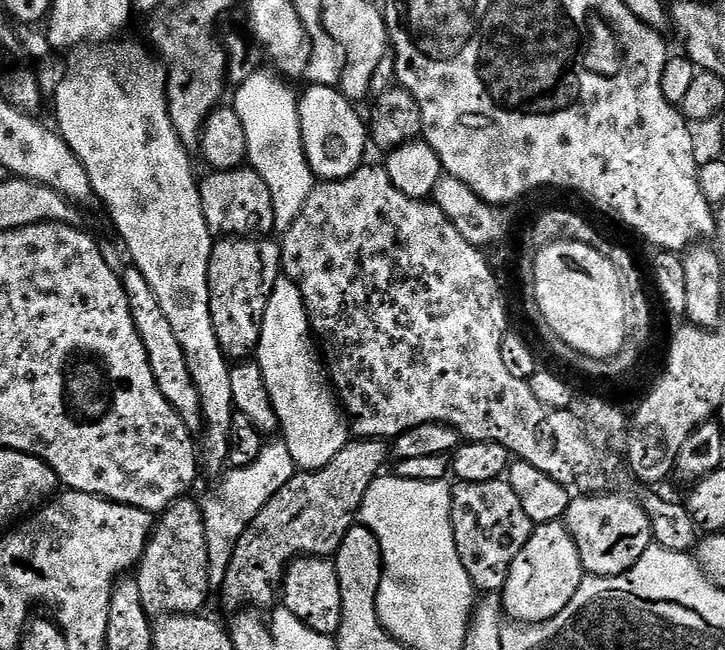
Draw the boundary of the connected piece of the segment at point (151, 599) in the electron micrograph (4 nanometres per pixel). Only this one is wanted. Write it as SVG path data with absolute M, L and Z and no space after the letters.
M192 498L176 500L159 513L154 531L142 554L134 577L142 594L142 606L152 618L191 616L199 613L208 600L208 547L204 510Z

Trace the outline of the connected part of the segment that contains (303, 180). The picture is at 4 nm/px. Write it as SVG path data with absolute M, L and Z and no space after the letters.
M258 70L250 78L239 81L234 107L246 130L247 163L266 182L274 202L274 229L283 234L294 226L298 214L302 214L302 206L306 206L306 198L310 198L318 180L312 175L302 142L297 93L292 93L287 79L272 72Z

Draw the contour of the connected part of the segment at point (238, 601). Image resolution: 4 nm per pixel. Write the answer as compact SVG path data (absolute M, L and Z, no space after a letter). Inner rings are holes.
M352 438L345 448L338 450L338 458L322 466L319 472L297 471L296 476L290 478L290 482L286 482L286 486L282 486L282 490L278 490L270 502L266 502L266 506L262 506L262 514L258 514L258 518L246 526L242 538L238 538L222 589L225 606L231 610L240 610L245 606L252 610L271 609L277 603L284 583L284 571L293 560L301 556L335 557L346 534L357 523L366 490L381 475L383 468L380 467L387 460L390 460L390 448L385 441Z

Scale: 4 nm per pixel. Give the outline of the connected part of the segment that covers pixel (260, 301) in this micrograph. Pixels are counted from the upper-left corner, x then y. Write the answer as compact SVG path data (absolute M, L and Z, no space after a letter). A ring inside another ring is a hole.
M220 238L212 245L210 254L210 270L208 271L208 285L210 286L210 318L214 322L214 334L218 338L218 346L222 346L225 356L229 361L239 362L249 359L260 346L260 335L262 334L262 318L266 314L266 302L274 290L274 282L281 279L282 265L280 263L280 244L272 238Z

